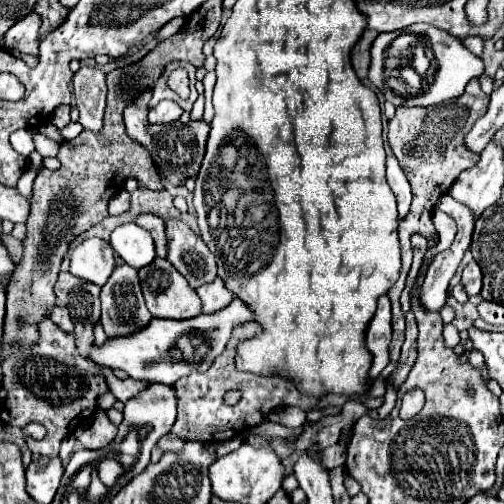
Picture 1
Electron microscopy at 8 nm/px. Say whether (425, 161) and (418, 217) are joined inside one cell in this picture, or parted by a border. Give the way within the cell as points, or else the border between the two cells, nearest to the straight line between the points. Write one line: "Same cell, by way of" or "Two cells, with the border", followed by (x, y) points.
Same cell, by way of (419, 201)

